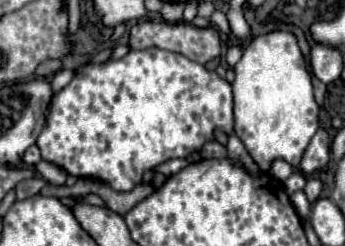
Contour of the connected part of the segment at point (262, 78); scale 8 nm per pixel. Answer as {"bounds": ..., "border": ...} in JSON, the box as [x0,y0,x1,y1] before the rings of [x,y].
{"bounds":[232,32,318,172],"border":[[[270,32],[264,36],[258,36],[250,42],[250,46],[244,50],[240,62],[234,68],[236,80],[232,84],[234,92],[234,132],[242,140],[244,148],[252,156],[252,160],[260,166],[262,172],[270,170],[270,164],[274,160],[286,160],[292,168],[296,168],[312,140],[312,136],[318,132],[318,104],[314,100],[310,74],[306,70],[304,56],[298,48],[296,36],[290,32]]]}

